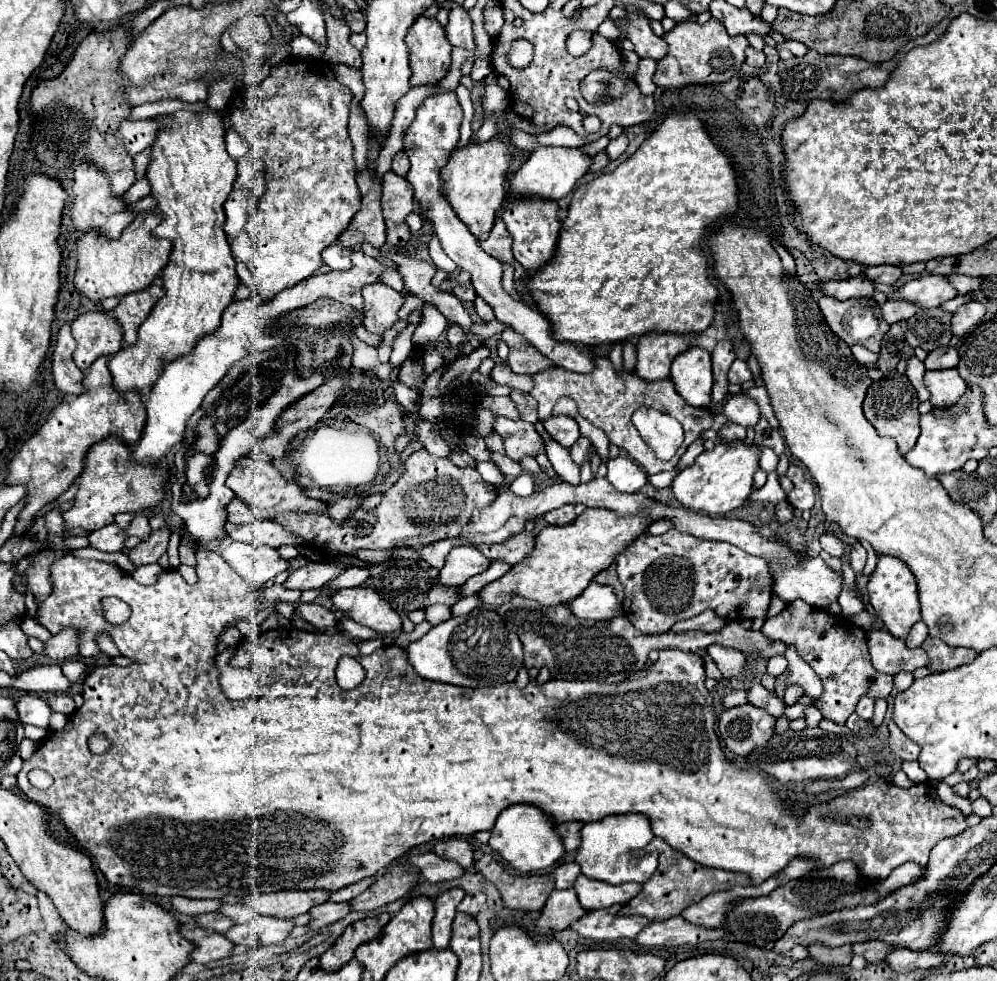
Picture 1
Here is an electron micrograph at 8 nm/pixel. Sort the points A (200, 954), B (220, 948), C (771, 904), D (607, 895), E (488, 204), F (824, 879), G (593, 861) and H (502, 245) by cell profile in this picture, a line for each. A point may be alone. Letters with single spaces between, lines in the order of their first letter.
A B
C F
D
E
G
H

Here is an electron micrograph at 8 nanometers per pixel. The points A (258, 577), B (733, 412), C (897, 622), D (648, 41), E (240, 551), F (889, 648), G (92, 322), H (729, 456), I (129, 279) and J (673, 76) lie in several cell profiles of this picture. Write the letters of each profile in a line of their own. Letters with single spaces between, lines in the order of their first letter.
A E
B
C
D
F
G
H
I
J

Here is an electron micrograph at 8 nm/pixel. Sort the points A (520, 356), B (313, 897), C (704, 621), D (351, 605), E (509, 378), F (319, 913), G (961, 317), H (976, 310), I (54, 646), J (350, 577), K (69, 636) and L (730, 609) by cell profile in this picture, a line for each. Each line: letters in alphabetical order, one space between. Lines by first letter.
A
B
C
D
E
F
G H
I K
J
L

